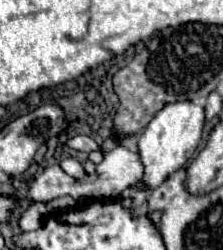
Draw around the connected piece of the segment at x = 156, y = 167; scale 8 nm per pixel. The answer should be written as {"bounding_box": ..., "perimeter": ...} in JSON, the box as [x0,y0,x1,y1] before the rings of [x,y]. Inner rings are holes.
{"bounding_box":[117,101,205,211],"perimeter":[[[179,101],[179,103],[165,105],[153,117],[153,121],[139,133],[139,141],[137,141],[139,159],[141,159],[141,165],[143,165],[141,183],[145,183],[145,191],[133,191],[135,185],[131,185],[117,197],[117,203],[121,203],[121,207],[125,207],[127,211],[133,211],[133,209],[141,207],[143,203],[147,203],[147,197],[153,193],[153,189],[157,189],[177,169],[183,169],[185,163],[189,161],[189,157],[199,147],[203,121],[205,121],[205,113],[203,113],[203,107],[199,107],[199,105],[193,105],[189,101]]]}

